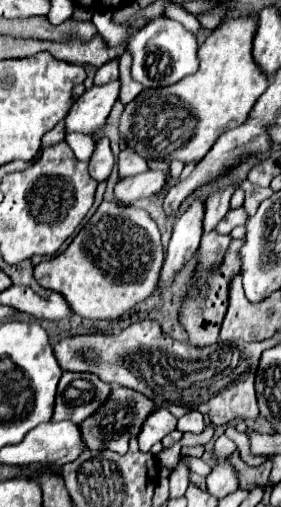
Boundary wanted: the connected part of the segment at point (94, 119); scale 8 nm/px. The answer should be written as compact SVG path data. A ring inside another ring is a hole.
M120 80L108 82L104 86L92 86L90 90L86 90L66 116L66 130L82 134L98 132L104 126L114 102L118 100L118 94Z

